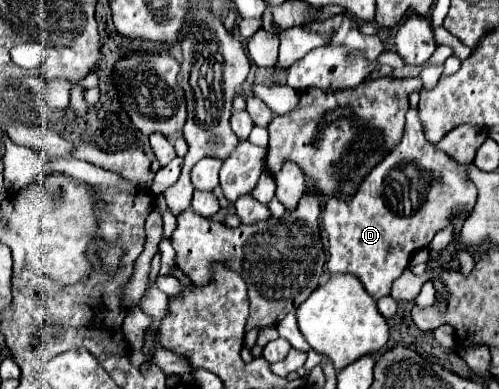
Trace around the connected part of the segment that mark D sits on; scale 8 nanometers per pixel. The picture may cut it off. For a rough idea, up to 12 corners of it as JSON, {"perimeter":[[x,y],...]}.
{"perimeter":[[418,109],[350,199],[324,207],[328,271],[390,295],[460,207],[464,165]]}

